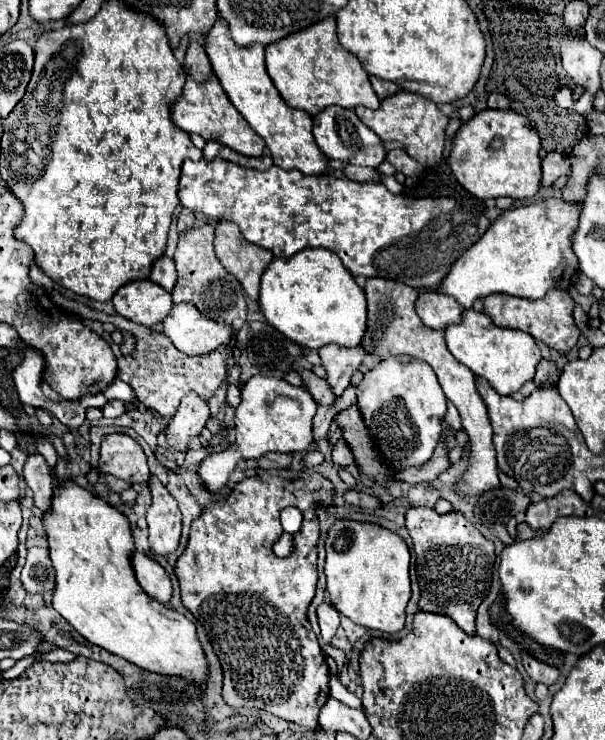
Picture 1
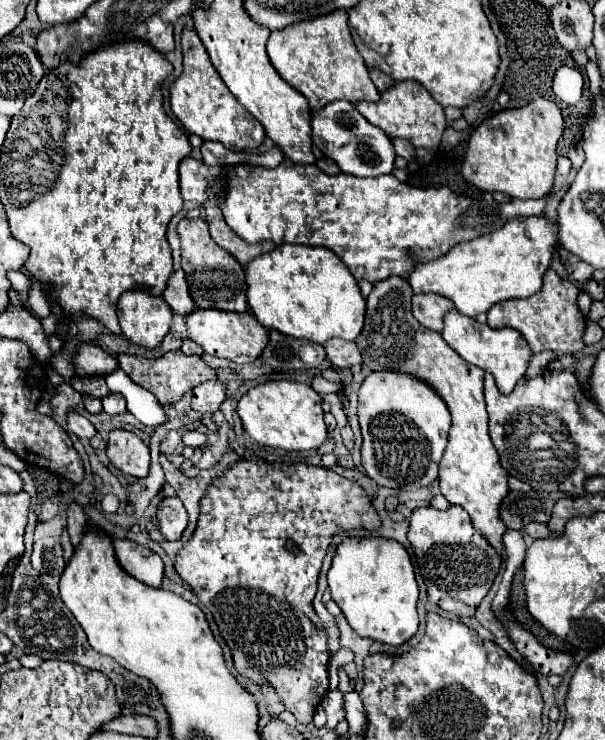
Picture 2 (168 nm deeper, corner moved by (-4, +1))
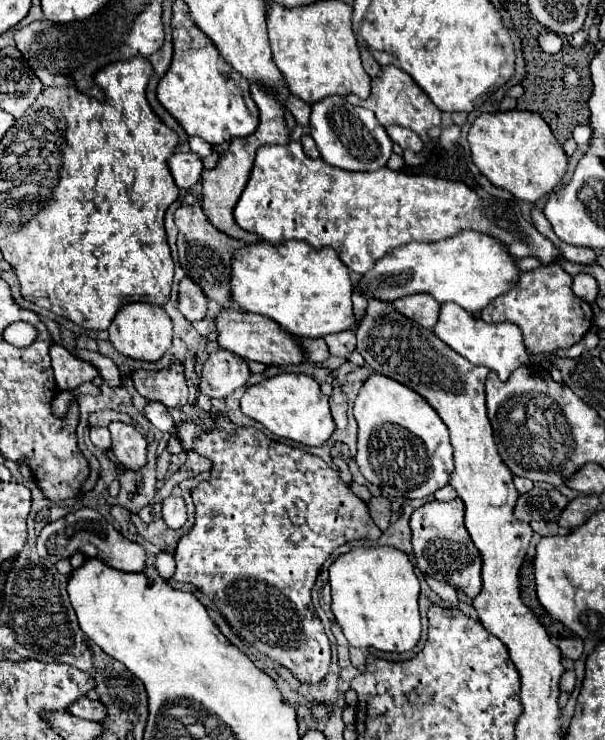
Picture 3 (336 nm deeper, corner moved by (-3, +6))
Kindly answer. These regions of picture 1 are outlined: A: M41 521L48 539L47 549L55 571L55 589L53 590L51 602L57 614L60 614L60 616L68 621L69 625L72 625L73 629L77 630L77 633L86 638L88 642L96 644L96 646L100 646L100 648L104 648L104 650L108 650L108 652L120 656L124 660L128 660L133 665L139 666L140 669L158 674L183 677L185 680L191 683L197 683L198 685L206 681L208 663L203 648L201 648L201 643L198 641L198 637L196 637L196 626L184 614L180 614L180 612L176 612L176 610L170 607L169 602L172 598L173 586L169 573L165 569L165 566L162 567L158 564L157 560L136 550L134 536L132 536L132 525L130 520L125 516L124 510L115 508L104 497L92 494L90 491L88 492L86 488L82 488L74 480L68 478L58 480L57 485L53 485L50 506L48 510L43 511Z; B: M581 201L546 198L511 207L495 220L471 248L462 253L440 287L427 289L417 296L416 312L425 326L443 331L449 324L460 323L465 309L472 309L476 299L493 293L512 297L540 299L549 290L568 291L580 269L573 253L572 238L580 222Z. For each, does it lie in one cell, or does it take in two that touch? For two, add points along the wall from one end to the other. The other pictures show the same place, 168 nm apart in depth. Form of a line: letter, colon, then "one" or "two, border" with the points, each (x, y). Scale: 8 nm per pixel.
A: two, border (137, 551), (131, 557), (135, 580), (153, 599), (168, 605)
B: two, border (436, 290), (448, 293), (465, 308)

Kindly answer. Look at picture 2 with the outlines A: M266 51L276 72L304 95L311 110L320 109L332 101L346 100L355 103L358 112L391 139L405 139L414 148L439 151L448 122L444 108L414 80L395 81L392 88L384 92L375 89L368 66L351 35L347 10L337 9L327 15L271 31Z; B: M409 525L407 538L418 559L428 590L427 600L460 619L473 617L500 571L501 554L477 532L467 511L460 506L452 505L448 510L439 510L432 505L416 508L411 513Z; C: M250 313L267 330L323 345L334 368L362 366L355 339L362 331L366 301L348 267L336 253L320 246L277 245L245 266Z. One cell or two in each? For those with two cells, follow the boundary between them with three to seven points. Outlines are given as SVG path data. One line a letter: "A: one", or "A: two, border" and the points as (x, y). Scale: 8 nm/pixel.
A: two, border (379, 92), (379, 97), (375, 101), (360, 100), (355, 104)
B: one
C: two, border (354, 342), (344, 338), (333, 337), (323, 346)

